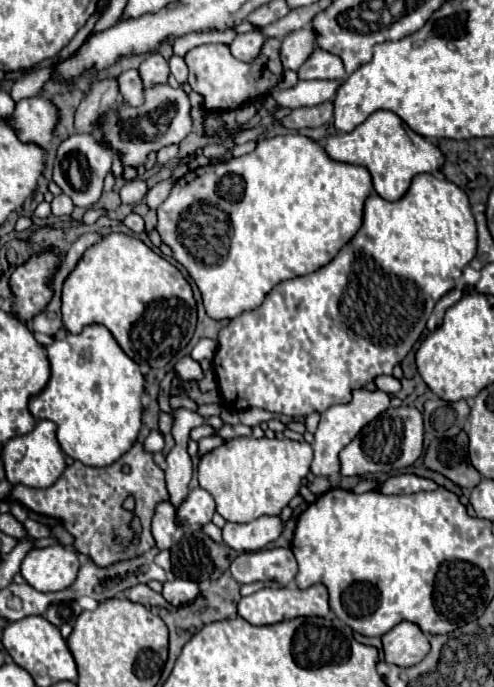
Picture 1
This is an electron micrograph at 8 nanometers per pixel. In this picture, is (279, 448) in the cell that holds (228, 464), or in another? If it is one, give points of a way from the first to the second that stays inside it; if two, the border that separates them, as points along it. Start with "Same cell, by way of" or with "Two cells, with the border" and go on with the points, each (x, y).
Same cell, by way of (271, 474)

